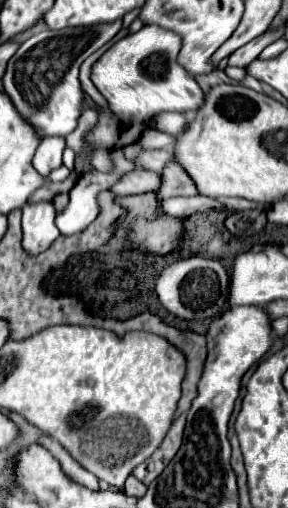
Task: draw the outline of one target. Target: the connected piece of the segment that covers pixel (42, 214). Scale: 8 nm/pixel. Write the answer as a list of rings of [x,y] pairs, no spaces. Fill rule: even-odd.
[[[52,201],[26,203],[26,207],[22,209],[22,245],[28,253],[36,255],[40,251],[46,251],[54,243],[54,239],[60,235],[54,219],[56,211]]]

